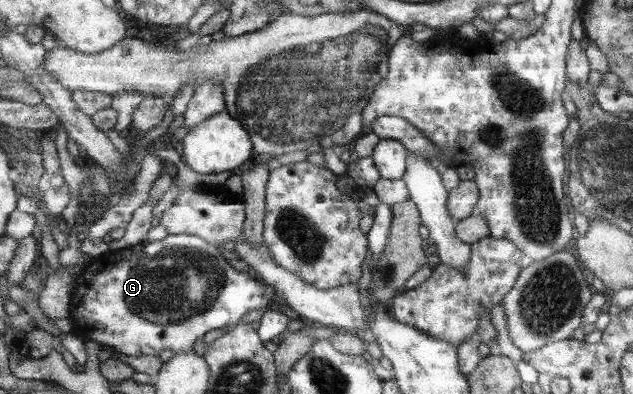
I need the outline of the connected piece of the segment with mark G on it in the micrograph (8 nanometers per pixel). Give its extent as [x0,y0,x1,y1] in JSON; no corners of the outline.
[70,234,280,356]

